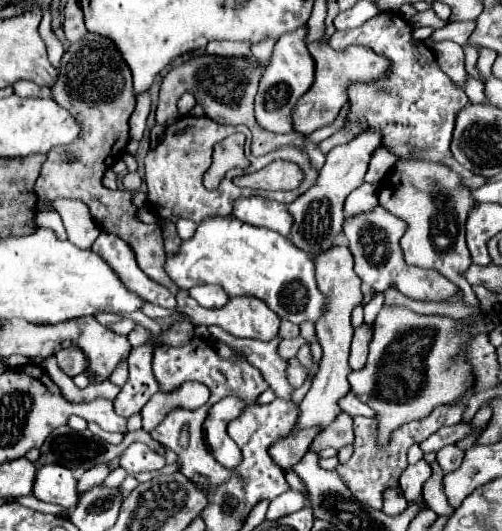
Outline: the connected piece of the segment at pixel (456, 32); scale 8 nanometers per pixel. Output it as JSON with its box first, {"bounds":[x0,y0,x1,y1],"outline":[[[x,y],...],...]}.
{"bounds":[428,21,476,45],"outline":[[[450,21],[448,25],[444,25],[442,29],[436,29],[428,39],[438,43],[438,41],[456,41],[458,45],[466,45],[468,37],[474,33],[476,23],[474,21],[466,21],[466,23],[458,23],[458,21]]]}

